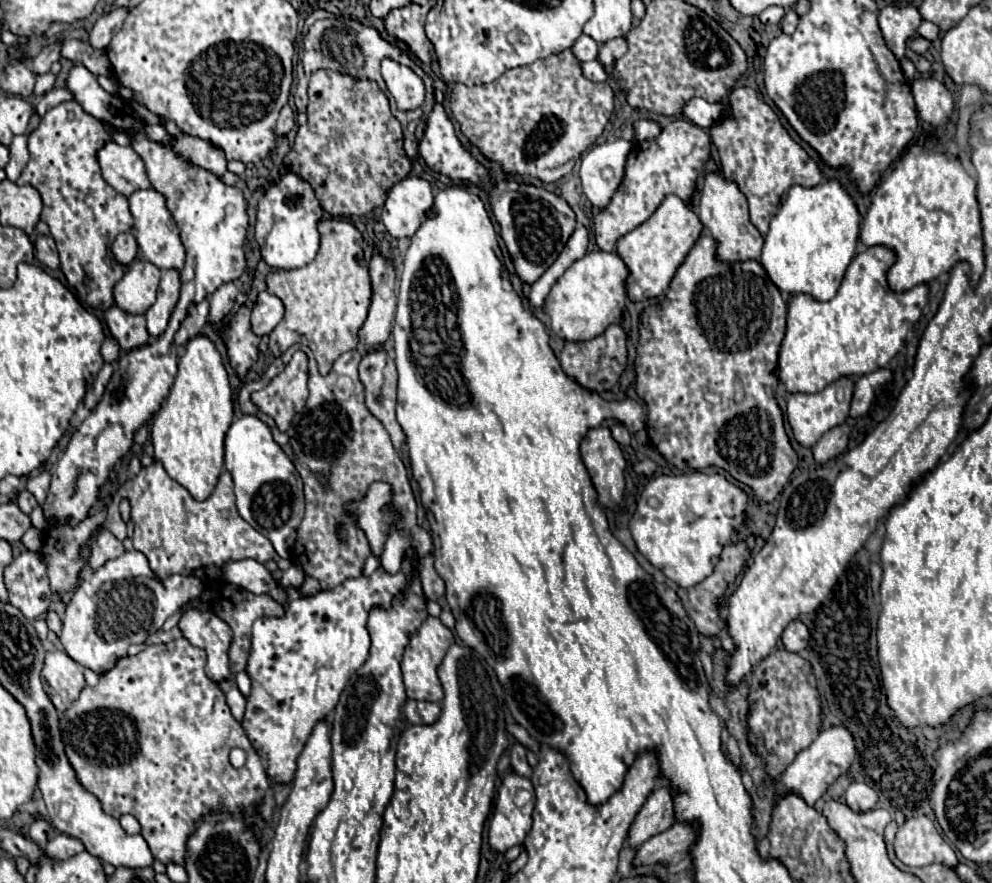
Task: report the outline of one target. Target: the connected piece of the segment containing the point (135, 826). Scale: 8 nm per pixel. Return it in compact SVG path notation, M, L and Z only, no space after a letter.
M123 815L119 821L121 821L123 831L125 831L125 833L129 833L129 835L135 835L135 833L139 833L139 831L141 831L141 825L137 823L137 819L135 819L133 815Z

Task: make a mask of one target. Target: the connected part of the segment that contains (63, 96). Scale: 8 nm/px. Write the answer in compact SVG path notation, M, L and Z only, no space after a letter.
M54 88L44 95L36 106L35 111L39 116L44 116L54 106L68 99L69 101L73 100L73 95L69 91L62 88Z

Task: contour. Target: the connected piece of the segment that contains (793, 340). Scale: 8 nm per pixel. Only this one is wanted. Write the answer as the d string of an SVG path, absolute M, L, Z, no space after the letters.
M869 247L865 253L857 255L831 301L813 301L809 295L795 295L787 311L787 331L779 349L777 379L785 385L787 393L819 393L833 381L841 377L861 377L885 367L901 349L907 331L919 319L923 305L927 303L927 285L917 285L911 291L895 293L887 285L887 269L891 267L895 255L885 247Z

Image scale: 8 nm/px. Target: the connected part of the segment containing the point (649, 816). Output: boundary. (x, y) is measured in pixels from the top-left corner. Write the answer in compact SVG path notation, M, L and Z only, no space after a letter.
M659 787L657 791L653 791L647 797L641 811L637 813L637 817L629 829L627 845L639 847L649 837L667 831L673 823L675 823L675 819L673 819L671 791L669 791L669 787Z

